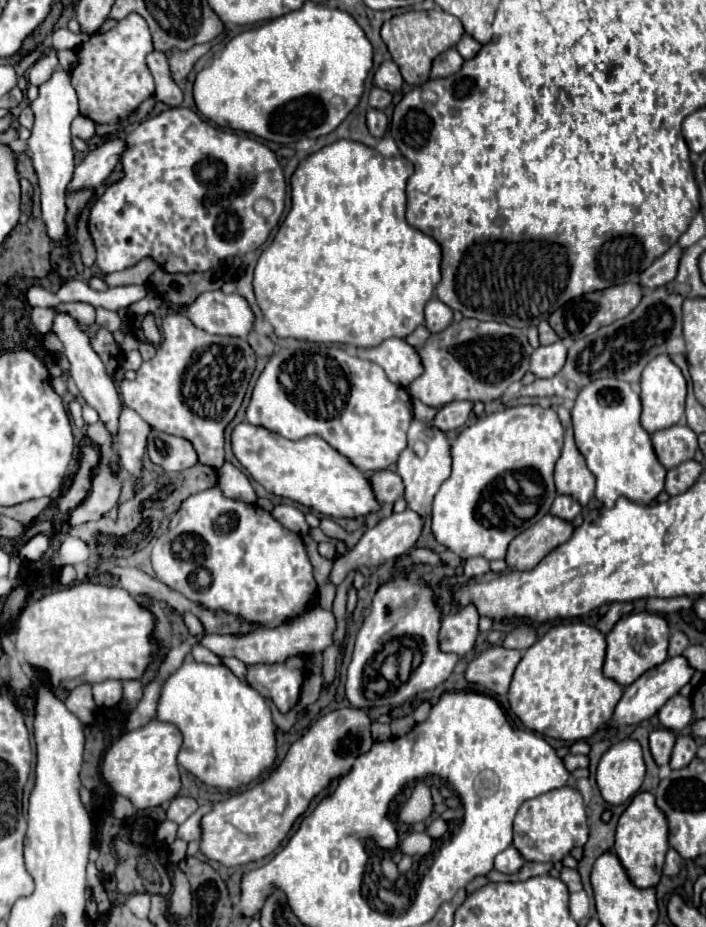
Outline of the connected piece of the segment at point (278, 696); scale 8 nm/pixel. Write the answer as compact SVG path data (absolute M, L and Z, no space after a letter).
M296 654L278 664L252 664L246 668L248 686L272 700L282 714L296 706L306 678L306 656Z

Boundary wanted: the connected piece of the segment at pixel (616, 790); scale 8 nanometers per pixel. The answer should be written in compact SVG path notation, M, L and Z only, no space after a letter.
M626 740L604 752L596 768L596 784L608 804L624 804L640 790L644 774L646 766L640 744Z

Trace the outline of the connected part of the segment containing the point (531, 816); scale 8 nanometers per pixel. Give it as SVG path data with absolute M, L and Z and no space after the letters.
M572 786L550 790L542 796L526 800L514 820L514 846L524 860L560 862L574 846L584 846L588 840L588 822L582 794Z

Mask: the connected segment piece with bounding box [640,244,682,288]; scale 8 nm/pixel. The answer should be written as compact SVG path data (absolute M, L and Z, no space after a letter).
M674 244L666 254L656 258L656 262L652 262L652 266L648 266L640 274L640 286L642 288L658 288L658 286L672 282L672 278L676 278L676 272L678 272L680 256L682 256L682 250L678 244Z

